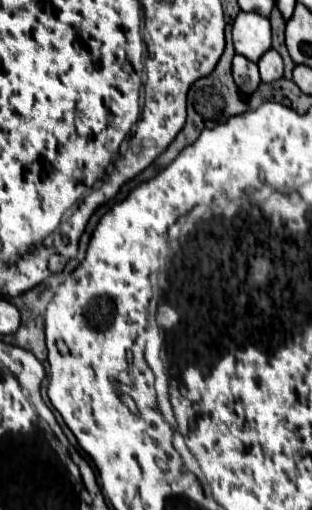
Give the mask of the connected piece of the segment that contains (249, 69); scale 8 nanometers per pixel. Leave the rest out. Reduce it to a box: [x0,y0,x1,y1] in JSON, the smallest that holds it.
[232,55,260,95]

